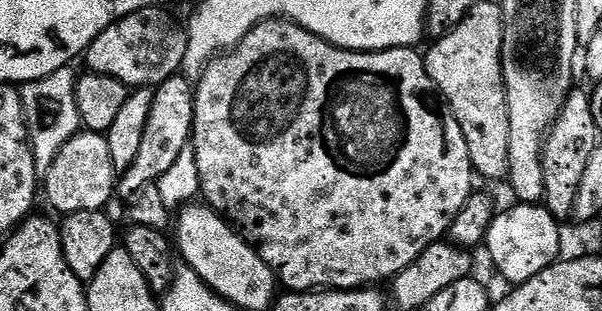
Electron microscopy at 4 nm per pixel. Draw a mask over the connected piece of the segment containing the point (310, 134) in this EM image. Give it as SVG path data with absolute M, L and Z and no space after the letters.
M276 18L261 22L241 42L232 48L230 52L222 53L208 63L207 69L197 78L194 85L195 90L195 113L193 114L193 130L191 131L191 142L189 147L195 151L197 158L197 174L199 175L199 191L207 207L219 213L240 236L245 243L254 248L255 253L271 268L271 273L275 276L280 285L284 284L284 289L292 292L313 292L316 290L338 290L340 292L349 292L353 288L365 288L368 286L382 285L382 280L386 282L394 281L401 270L405 270L414 262L420 254L429 246L440 243L450 233L451 224L461 214L465 202L470 198L473 185L471 185L471 176L473 169L471 159L469 158L469 146L465 146L465 134L461 134L461 126L457 126L457 118L445 110L444 105L433 95L433 85L427 66L422 55L415 53L414 47L410 48L390 48L380 52L351 52L348 48L338 48L328 40L322 40L320 36L315 36L309 30L305 30L300 24L294 24L291 20Z

